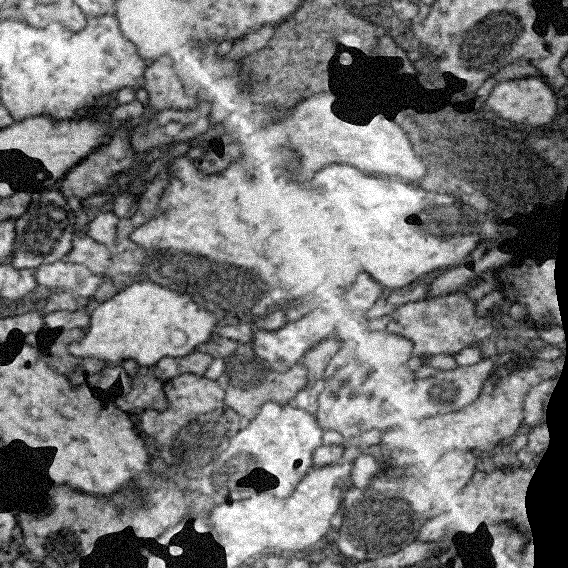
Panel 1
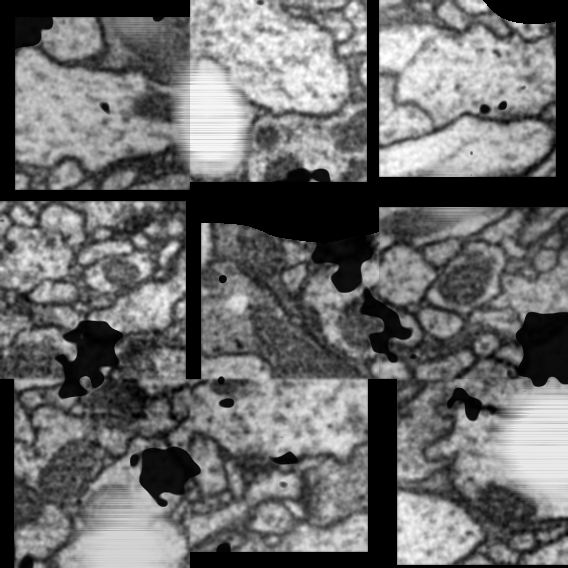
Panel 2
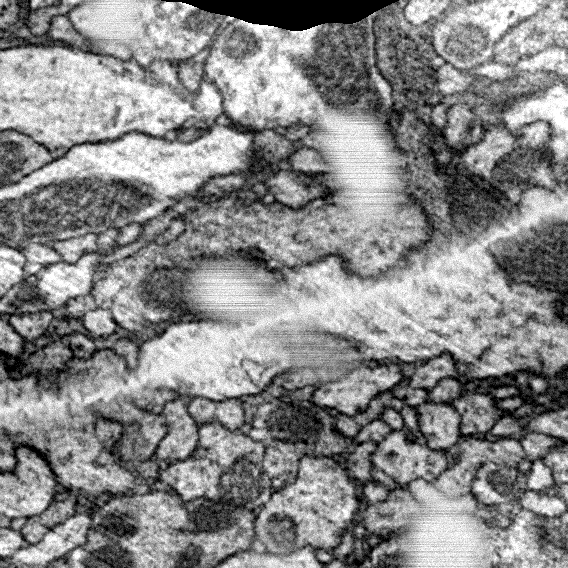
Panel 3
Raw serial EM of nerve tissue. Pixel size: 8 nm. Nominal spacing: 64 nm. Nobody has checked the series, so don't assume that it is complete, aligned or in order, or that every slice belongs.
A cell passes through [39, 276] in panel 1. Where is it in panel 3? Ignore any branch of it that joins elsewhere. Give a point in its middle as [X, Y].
[100, 322]

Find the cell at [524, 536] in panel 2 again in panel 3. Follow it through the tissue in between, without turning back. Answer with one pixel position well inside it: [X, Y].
[302, 379]

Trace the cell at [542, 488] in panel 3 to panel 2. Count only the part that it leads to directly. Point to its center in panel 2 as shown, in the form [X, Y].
[168, 256]

